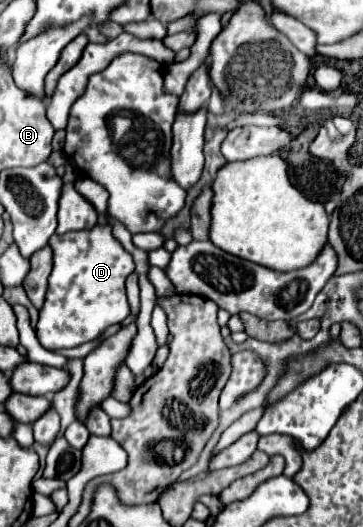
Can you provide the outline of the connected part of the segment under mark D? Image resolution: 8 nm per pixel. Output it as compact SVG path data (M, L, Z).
M99 225L93 231L53 235L49 247L53 249L53 269L37 323L37 337L45 349L59 351L93 341L109 325L121 323L129 315L125 279L135 271L135 263L113 237L109 225Z

